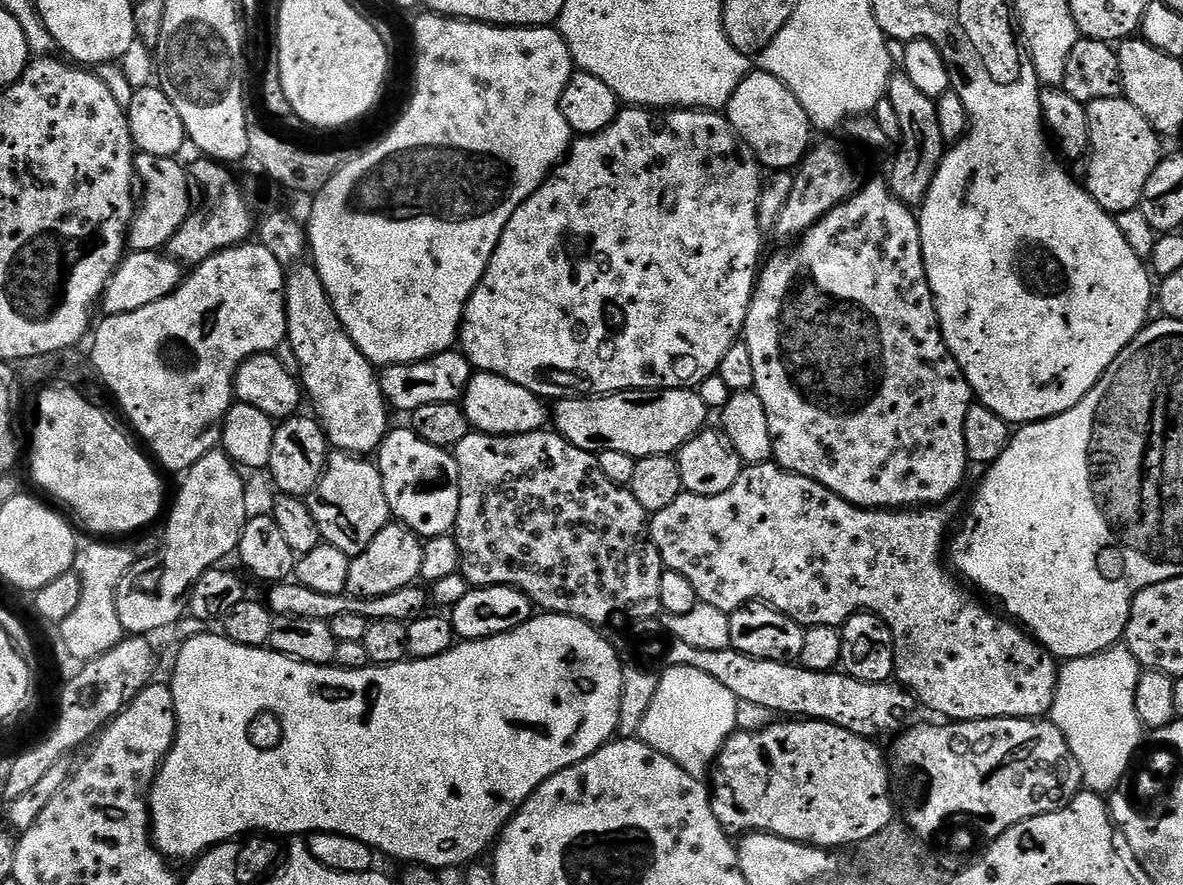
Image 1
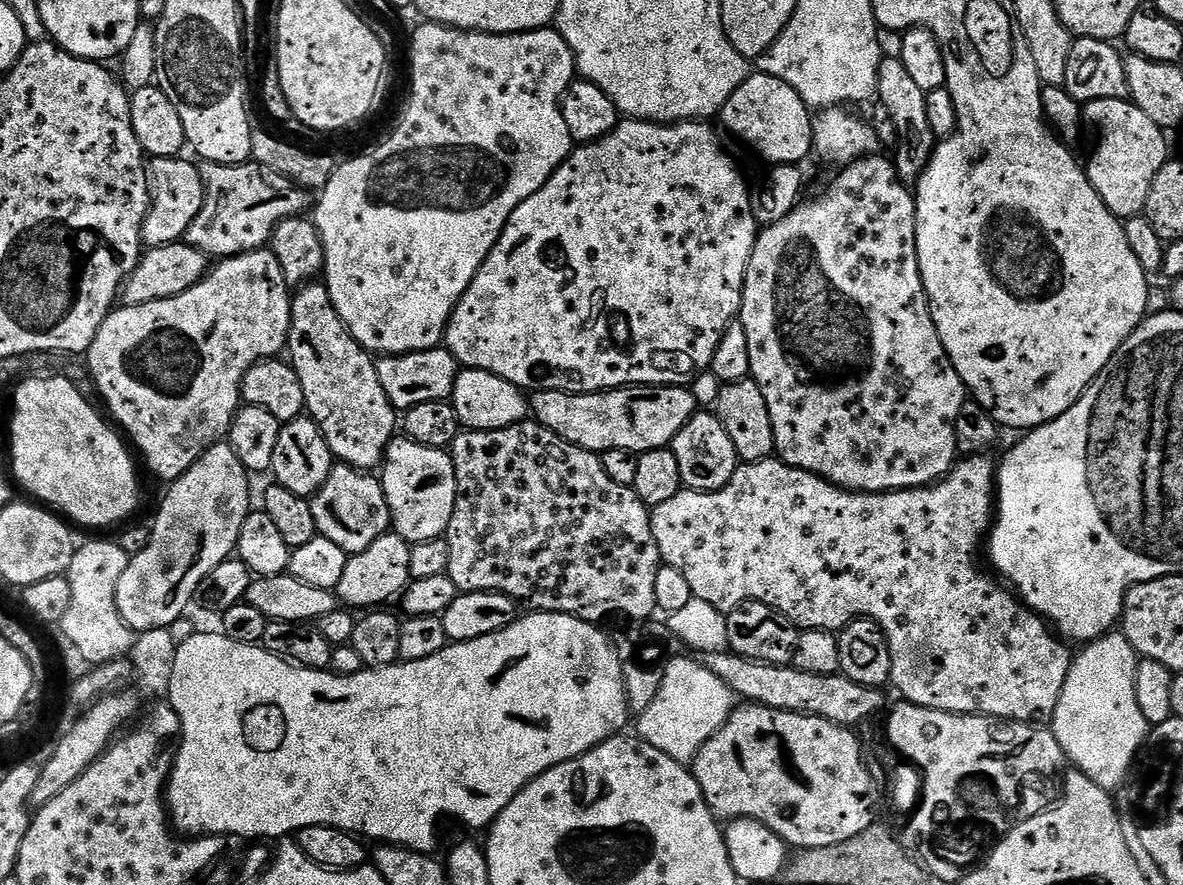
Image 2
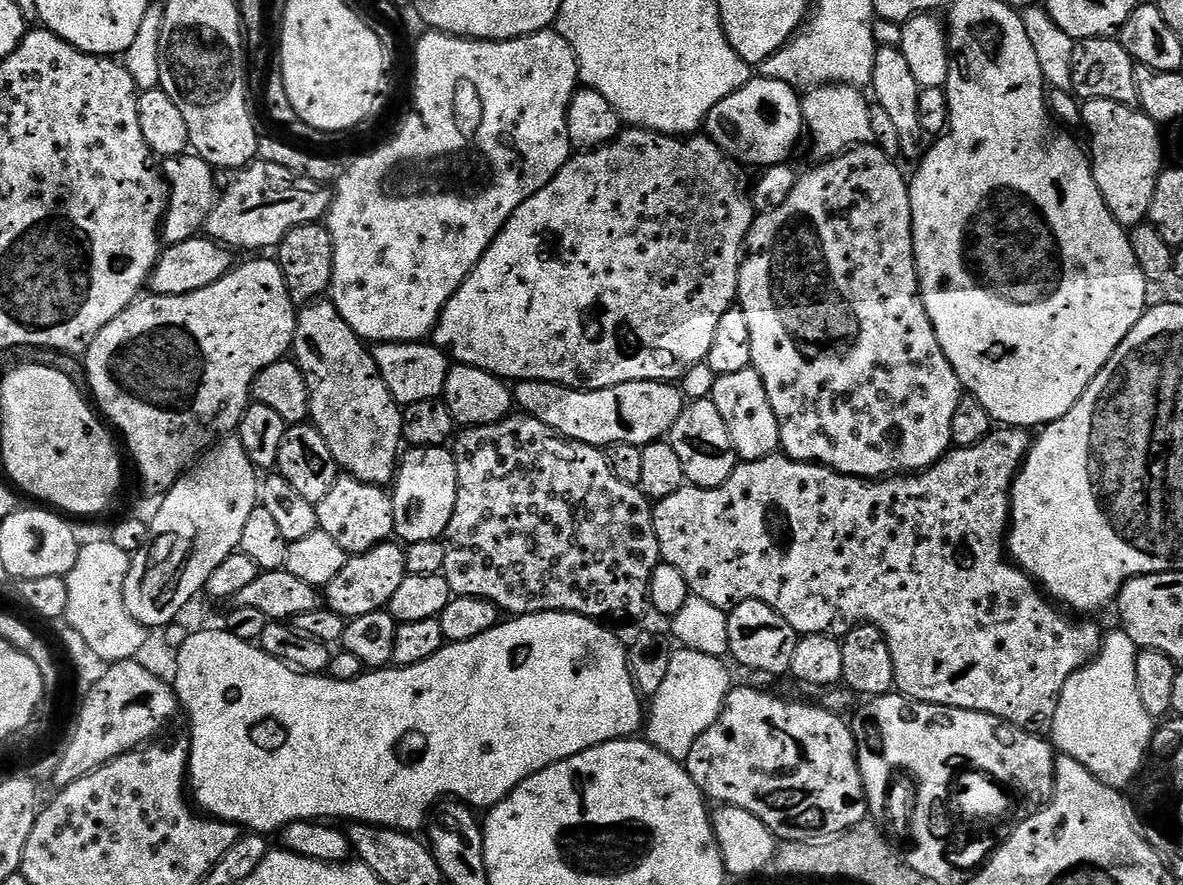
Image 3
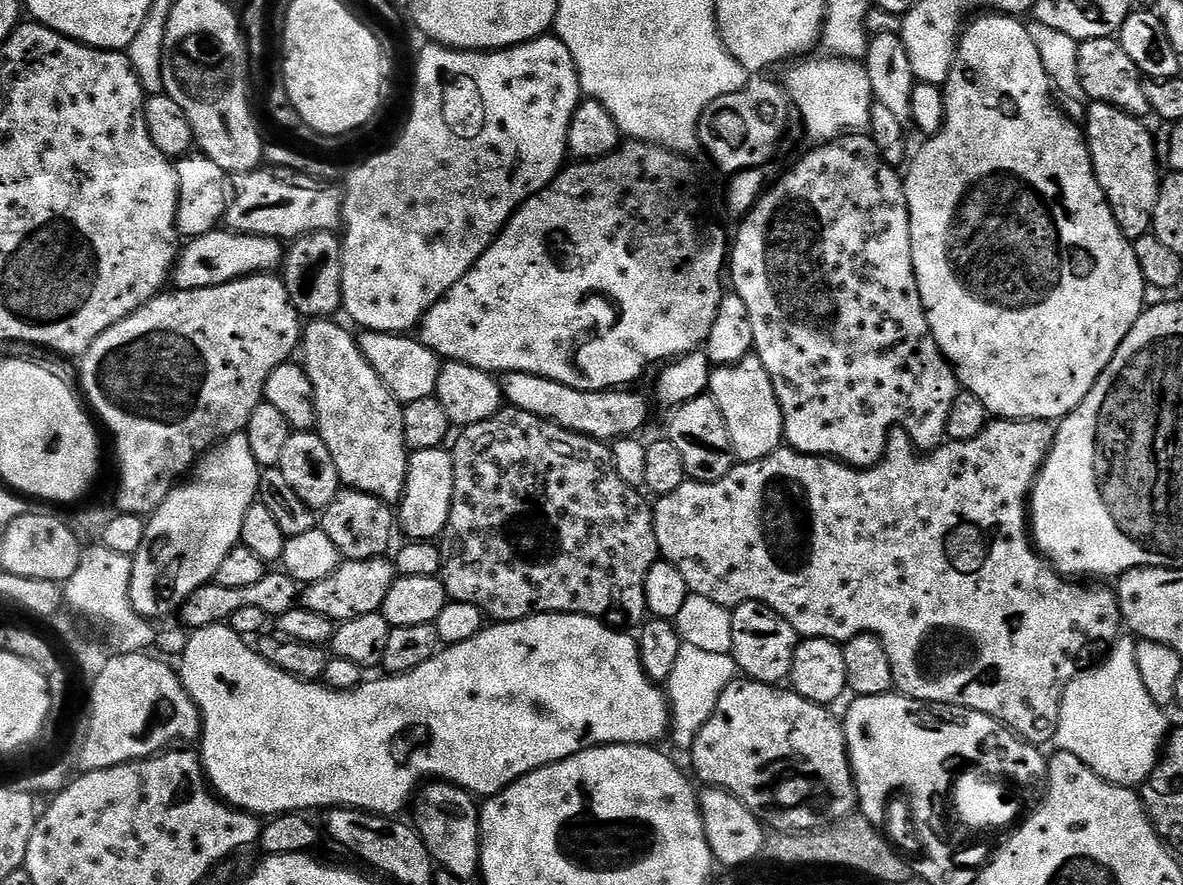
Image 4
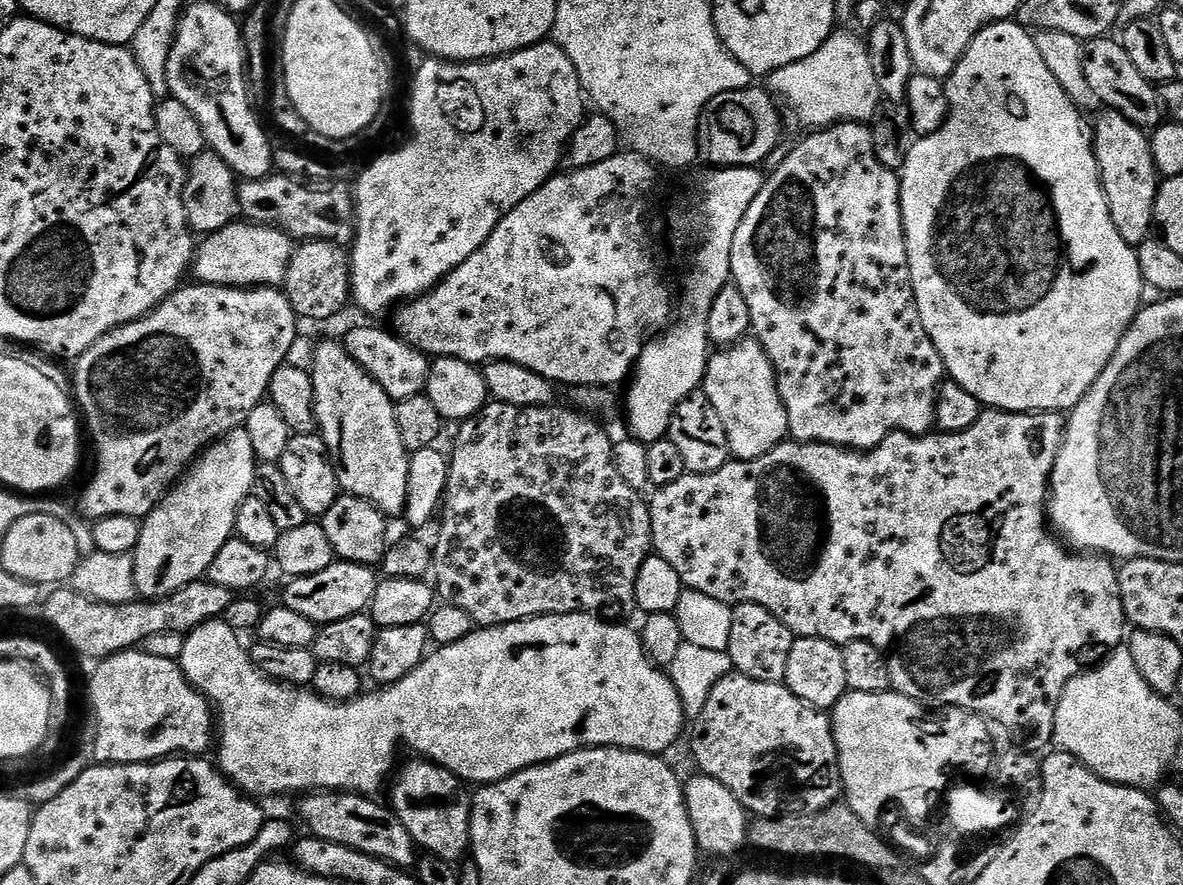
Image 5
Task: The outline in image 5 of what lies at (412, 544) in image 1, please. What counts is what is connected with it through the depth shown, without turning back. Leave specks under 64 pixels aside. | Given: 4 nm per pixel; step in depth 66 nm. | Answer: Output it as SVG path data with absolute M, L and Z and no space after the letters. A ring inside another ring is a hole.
M340 560L326 566L326 570L321 570L318 574L291 577L284 588L283 607L302 614L302 618L310 618L310 622L318 626L342 622L342 618L368 612L378 583L378 576L372 572L375 571L369 565Z

